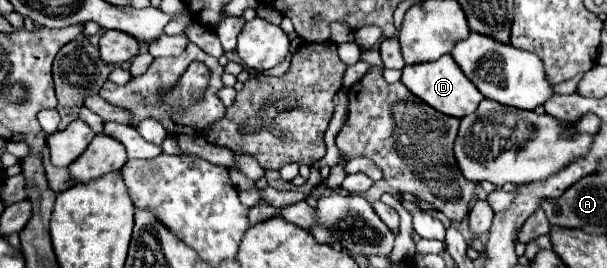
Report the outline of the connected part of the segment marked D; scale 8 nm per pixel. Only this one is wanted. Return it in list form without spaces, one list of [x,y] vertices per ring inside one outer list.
[[[440,56],[440,60],[428,62],[428,64],[406,64],[402,68],[402,84],[416,94],[422,102],[430,104],[432,108],[440,110],[448,116],[464,118],[468,112],[474,112],[478,104],[484,100],[484,96],[478,92],[478,88],[460,72],[460,66],[452,60],[452,56]]]

